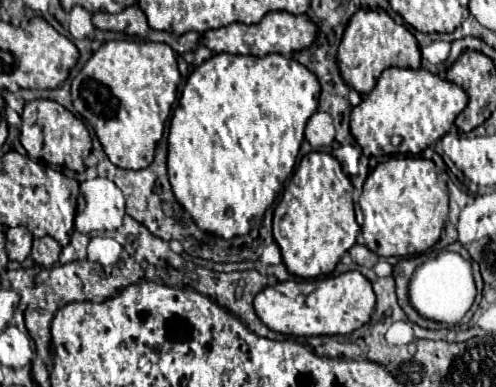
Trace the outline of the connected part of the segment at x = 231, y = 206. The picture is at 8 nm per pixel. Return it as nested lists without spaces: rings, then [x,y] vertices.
[[[216,54],[212,58],[208,58],[206,62],[202,62],[186,80],[178,106],[172,112],[170,118],[170,130],[168,130],[168,156],[166,156],[166,164],[168,164],[168,178],[170,178],[170,186],[172,192],[176,196],[176,200],[182,204],[182,208],[190,214],[190,218],[196,222],[196,226],[208,234],[214,234],[222,240],[232,240],[236,236],[244,236],[250,232],[250,228],[262,220],[264,212],[272,206],[276,194],[282,190],[286,178],[294,172],[294,164],[296,164],[296,156],[300,150],[300,144],[304,140],[304,126],[308,122],[308,118],[316,112],[318,106],[318,96],[320,96],[320,84],[318,78],[314,74],[310,74],[310,70],[306,70],[302,64],[294,62],[292,58],[284,58],[282,54],[268,54],[264,58],[258,56],[242,56],[242,54]]]

